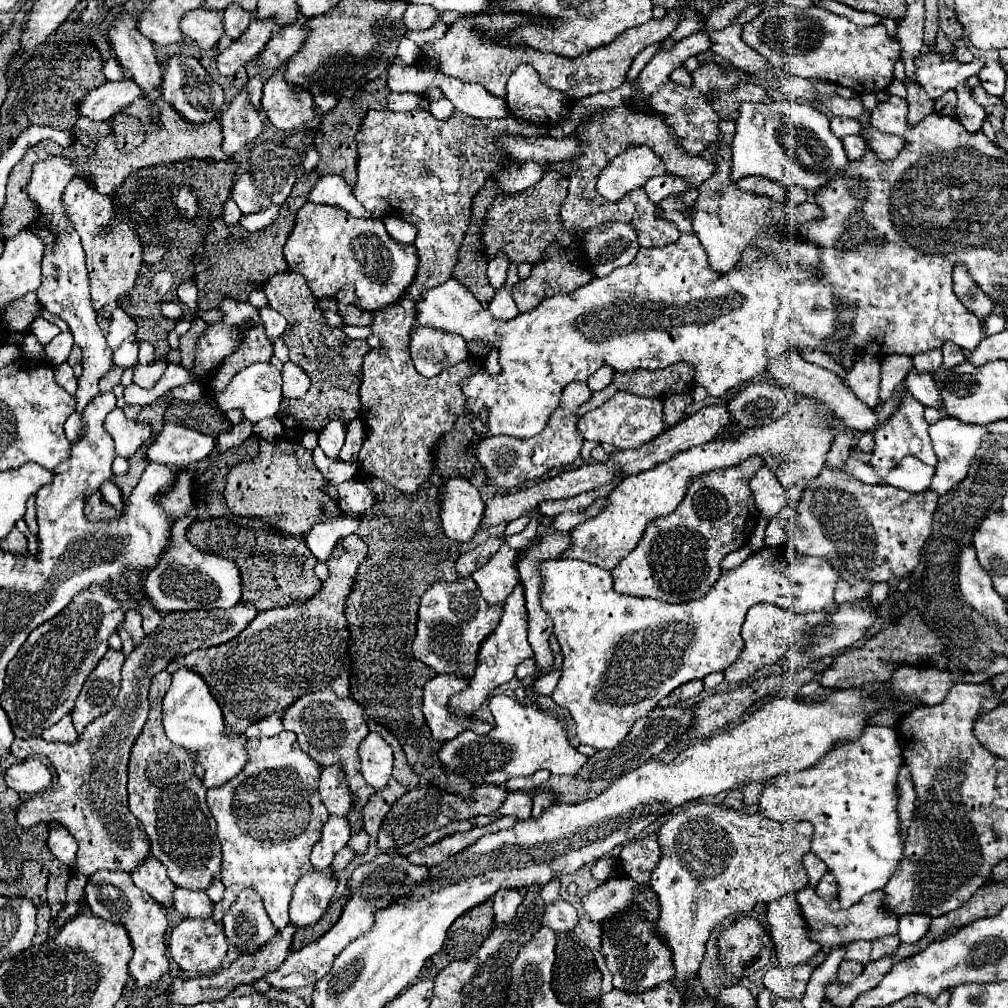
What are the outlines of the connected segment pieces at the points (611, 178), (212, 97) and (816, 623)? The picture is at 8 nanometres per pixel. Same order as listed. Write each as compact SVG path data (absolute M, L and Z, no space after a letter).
M636 147L636 149L628 149L628 151L622 151L620 155L616 155L612 161L610 161L610 167L606 167L600 175L598 175L598 193L602 193L606 199L610 201L618 201L624 193L632 191L634 187L642 187L648 179L656 177L656 175L664 175L666 173L666 167L662 163L662 159L658 155L652 153L650 147Z
M172 55L160 61L162 67L162 99L166 99L176 111L182 111L184 119L192 123L204 123L216 119L224 105L222 87L214 83L214 79L206 73L206 69L198 63L198 59L188 55Z
M758 603L758 605L752 605L748 609L748 615L746 615L746 621L744 621L744 627L742 627L742 639L746 643L742 655L738 657L736 663L732 663L724 677L726 681L730 683L736 683L736 685L742 685L746 683L758 669L762 667L768 667L772 663L778 663L786 653L790 651L800 651L802 649L806 651L812 641L814 641L814 629L822 629L826 627L826 615L828 611L822 611L822 613L806 613L806 615L796 615L796 613L790 613L786 609L780 609L776 605L770 605L770 603Z

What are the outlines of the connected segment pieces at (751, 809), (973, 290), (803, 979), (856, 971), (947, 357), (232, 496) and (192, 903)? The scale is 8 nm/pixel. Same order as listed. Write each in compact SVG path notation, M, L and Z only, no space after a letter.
M739 789L729 791L727 797L723 802L723 805L726 805L727 807L732 807L733 809L738 809L739 811L747 814L757 813L759 811L758 804L744 804L742 791L739 791Z
M956 265L956 269L954 269L954 293L956 293L958 301L968 311L972 311L980 321L984 321L986 315L990 315L994 311L990 297L986 297L986 293L980 291L980 287L974 283L974 279L966 273L966 269L962 265Z
M810 963L810 967L792 967L792 969L772 967L764 975L764 987L768 987L776 995L800 1001L806 991L806 983L810 979L812 967L814 963Z
M844 961L840 965L840 971L838 971L838 981L842 987L846 987L848 983L852 983L860 973L862 973L862 963L854 963L854 961Z
M944 343L942 353L944 353L944 367L956 367L958 363L962 363L966 359L962 349L954 343Z
M290 437L290 453L278 447L280 439L260 439L260 453L248 461L236 463L226 475L224 499L234 515L260 517L282 535L306 537L308 531L322 521L340 515L340 505L328 493L322 491L328 479L318 471L312 461L312 451L304 449L298 439Z
M178 887L174 891L174 909L184 917L208 919L214 911L214 901L204 891L186 891Z

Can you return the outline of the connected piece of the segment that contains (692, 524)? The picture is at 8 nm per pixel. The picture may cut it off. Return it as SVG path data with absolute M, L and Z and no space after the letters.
M754 455L734 467L692 477L678 511L654 519L654 523L646 527L638 547L614 567L614 591L664 603L688 603L706 595L718 581L720 561L748 543L760 519L748 481L762 465L764 461Z

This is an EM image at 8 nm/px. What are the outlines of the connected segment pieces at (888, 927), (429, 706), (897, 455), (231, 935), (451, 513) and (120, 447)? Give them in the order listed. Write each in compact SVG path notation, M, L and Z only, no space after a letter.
M806 885L800 893L798 893L798 903L802 907L802 913L806 917L806 923L808 927L812 927L812 935L814 935L814 941L822 943L822 947L832 947L834 943L838 943L838 939L850 939L850 941L856 941L856 939L878 939L878 937L886 937L886 935L892 935L898 931L898 917L886 909L884 905L884 891L874 891L870 895L864 895L862 901L858 901L854 907L846 909L846 913L842 913L842 909L838 911L838 915L828 915L830 905L826 901L822 901L814 887L812 885Z
M436 675L430 681L426 681L422 711L434 739L450 741L466 729L478 735L486 735L492 729L488 721L478 721L476 717L458 715L450 711L452 695L462 693L468 685L470 685L470 679L458 677L458 675Z
M904 391L902 405L896 409L896 413L884 425L880 425L880 429L874 433L874 441L876 445L874 445L874 451L870 453L870 467L874 467L878 477L886 477L906 455L918 457L926 465L932 465L932 467L936 465L936 455L932 451L928 425L924 419L924 407L908 391Z
M242 891L222 923L228 941L234 943L240 953L258 951L280 933L268 919L262 899L258 899L254 891Z
M448 479L442 491L442 527L448 539L456 543L470 543L482 525L486 503L478 489L462 479Z
M114 409L104 419L104 429L114 439L116 455L128 459L136 453L136 449L150 437L150 427L134 423L132 419L126 419L122 409Z

